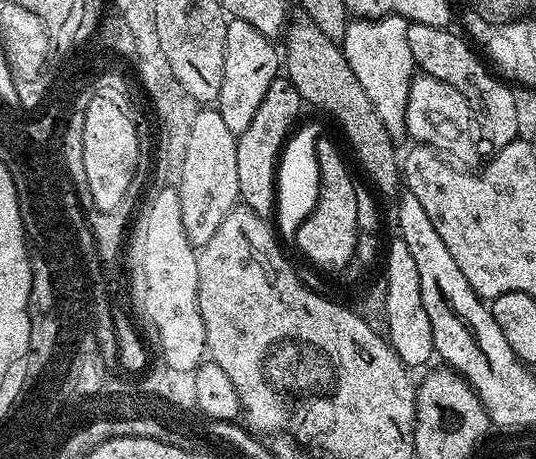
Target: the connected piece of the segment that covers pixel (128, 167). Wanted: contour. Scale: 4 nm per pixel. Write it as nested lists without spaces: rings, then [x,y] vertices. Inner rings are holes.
[[[96,97],[86,107],[85,126],[78,130],[78,139],[79,136],[78,158],[82,163],[86,163],[86,184],[90,186],[90,199],[94,199],[99,212],[105,213],[122,199],[134,176],[135,167],[138,165],[138,133],[126,111],[122,111],[112,100]]]

